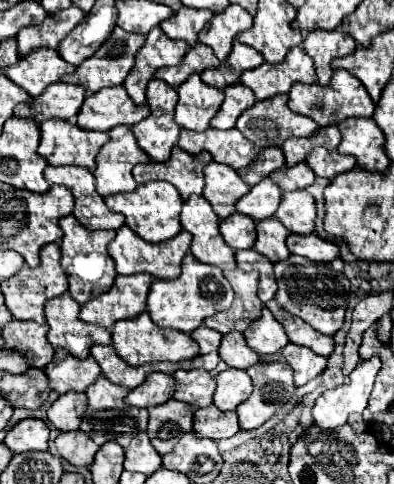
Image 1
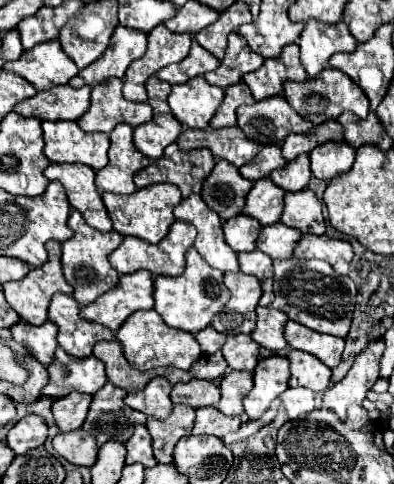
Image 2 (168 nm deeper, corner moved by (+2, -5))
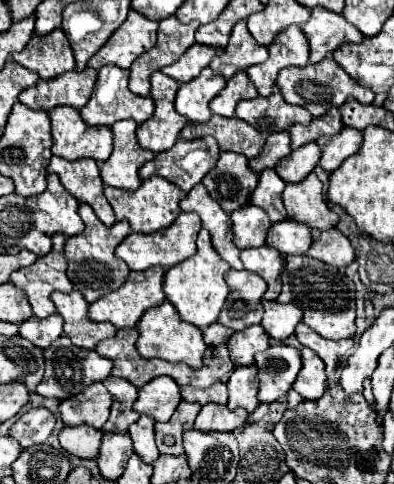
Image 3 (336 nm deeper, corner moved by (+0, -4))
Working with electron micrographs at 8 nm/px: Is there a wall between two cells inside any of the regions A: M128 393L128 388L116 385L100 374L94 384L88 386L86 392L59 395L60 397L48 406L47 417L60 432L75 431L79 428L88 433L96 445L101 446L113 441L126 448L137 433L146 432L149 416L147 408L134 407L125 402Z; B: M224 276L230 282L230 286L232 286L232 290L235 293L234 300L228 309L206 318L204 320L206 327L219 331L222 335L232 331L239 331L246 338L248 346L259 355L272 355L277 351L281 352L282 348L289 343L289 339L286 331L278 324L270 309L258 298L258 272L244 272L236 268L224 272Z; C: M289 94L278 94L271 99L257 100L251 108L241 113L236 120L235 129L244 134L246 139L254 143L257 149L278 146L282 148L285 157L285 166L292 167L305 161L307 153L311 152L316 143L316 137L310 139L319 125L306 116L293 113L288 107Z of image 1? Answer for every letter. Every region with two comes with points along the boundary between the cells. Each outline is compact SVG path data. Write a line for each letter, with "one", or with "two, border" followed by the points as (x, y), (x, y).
A: two, border (86, 392), (87, 403), (79, 422), (79, 427)
B: two, border (265, 306), (255, 319), (243, 333)
C: two, border (309, 137), (292, 136), (281, 146)

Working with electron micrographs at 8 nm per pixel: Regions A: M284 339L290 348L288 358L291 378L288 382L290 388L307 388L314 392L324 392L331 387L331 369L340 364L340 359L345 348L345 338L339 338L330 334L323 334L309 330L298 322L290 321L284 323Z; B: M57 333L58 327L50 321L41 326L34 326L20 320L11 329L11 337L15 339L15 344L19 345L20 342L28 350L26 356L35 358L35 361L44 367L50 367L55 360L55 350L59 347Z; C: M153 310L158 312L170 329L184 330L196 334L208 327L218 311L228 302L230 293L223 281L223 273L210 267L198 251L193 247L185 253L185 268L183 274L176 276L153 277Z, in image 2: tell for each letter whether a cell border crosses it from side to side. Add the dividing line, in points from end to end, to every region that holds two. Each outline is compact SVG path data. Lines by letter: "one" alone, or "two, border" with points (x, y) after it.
A: two, border (290, 349), (308, 351), (331, 368)
B: one
C: one

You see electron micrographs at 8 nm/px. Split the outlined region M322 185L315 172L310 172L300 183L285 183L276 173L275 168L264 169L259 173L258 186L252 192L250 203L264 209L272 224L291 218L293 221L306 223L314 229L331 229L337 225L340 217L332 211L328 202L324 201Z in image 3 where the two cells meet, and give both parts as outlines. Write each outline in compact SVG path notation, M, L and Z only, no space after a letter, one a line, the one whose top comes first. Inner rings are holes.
M275 168L264 169L259 173L258 186L252 192L250 203L264 209L272 224L287 218L282 201L282 192L286 185Z
M310 172L300 183L287 183L282 192L287 218L306 223L314 229L335 227L340 217L324 201L322 185L315 172Z

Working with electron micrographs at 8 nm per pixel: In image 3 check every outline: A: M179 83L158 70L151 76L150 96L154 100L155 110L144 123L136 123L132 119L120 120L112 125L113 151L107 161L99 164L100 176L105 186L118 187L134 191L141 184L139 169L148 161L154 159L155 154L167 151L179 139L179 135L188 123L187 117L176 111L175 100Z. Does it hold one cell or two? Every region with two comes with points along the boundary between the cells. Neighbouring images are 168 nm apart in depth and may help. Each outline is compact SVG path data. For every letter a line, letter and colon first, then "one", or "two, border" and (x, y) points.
A: two, border (139, 124), (136, 127), (137, 142), (144, 148), (151, 150), (154, 154)

